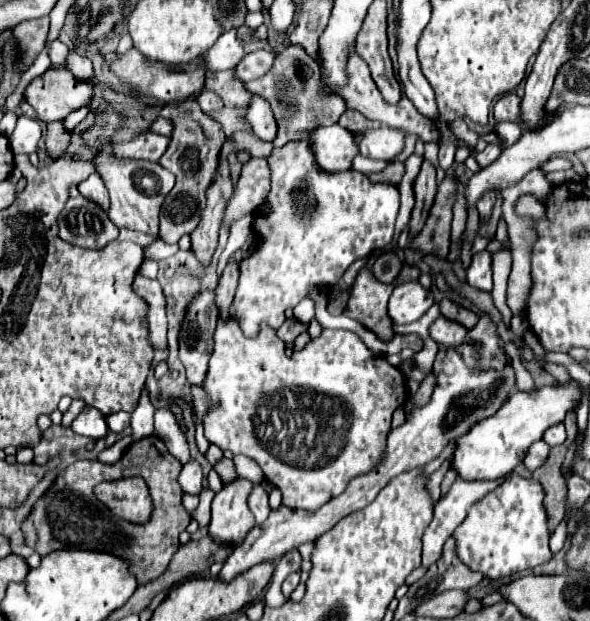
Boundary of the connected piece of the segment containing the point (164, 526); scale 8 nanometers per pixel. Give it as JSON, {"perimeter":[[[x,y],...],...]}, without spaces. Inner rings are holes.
{"perimeter":[[[153,434],[134,442],[123,457],[113,463],[113,467],[99,461],[77,461],[69,467],[75,467],[71,477],[67,475],[67,479],[55,479],[49,491],[35,501],[31,513],[21,523],[25,543],[39,555],[47,555],[57,549],[109,551],[111,555],[119,555],[121,559],[127,559],[127,563],[131,563],[131,575],[139,579],[139,585],[157,579],[167,569],[173,553],[179,549],[179,533],[191,521],[189,513],[181,505],[181,487],[177,481],[181,463],[167,451],[163,441]],[[89,485],[91,489],[97,485],[95,493],[85,493]],[[99,499],[107,503],[107,507]],[[117,515],[131,519],[133,523],[121,521]]]}

